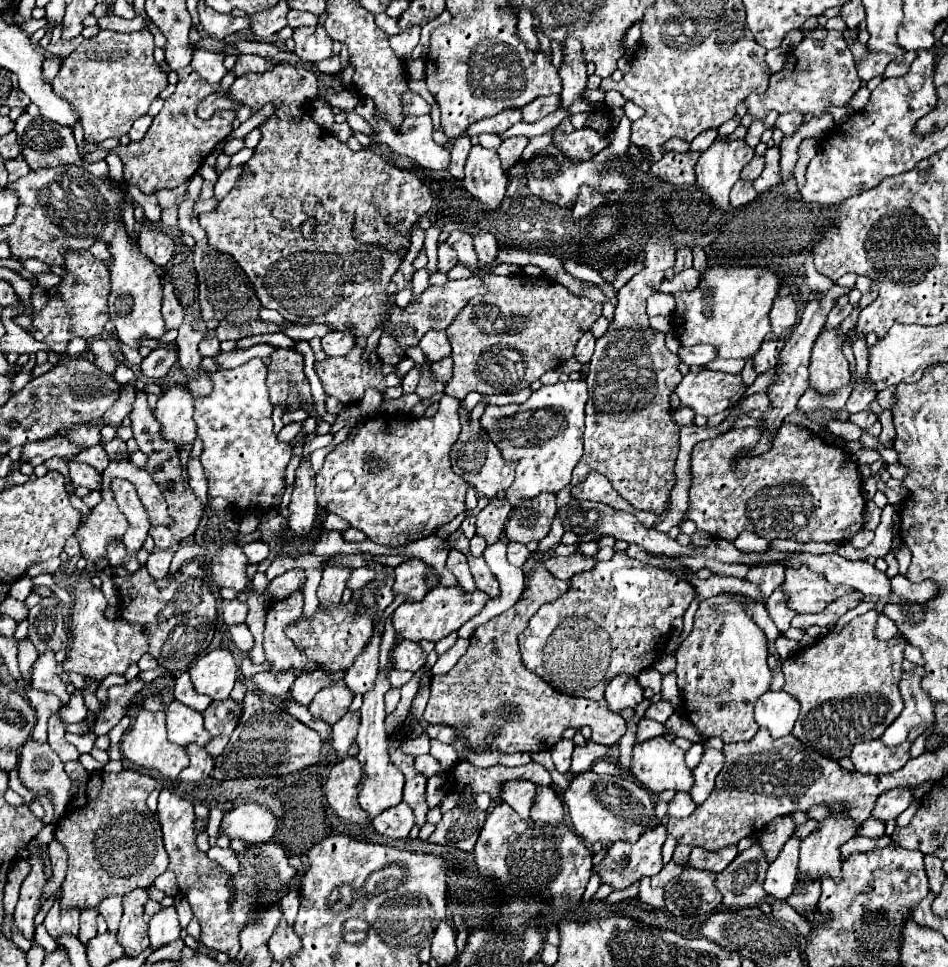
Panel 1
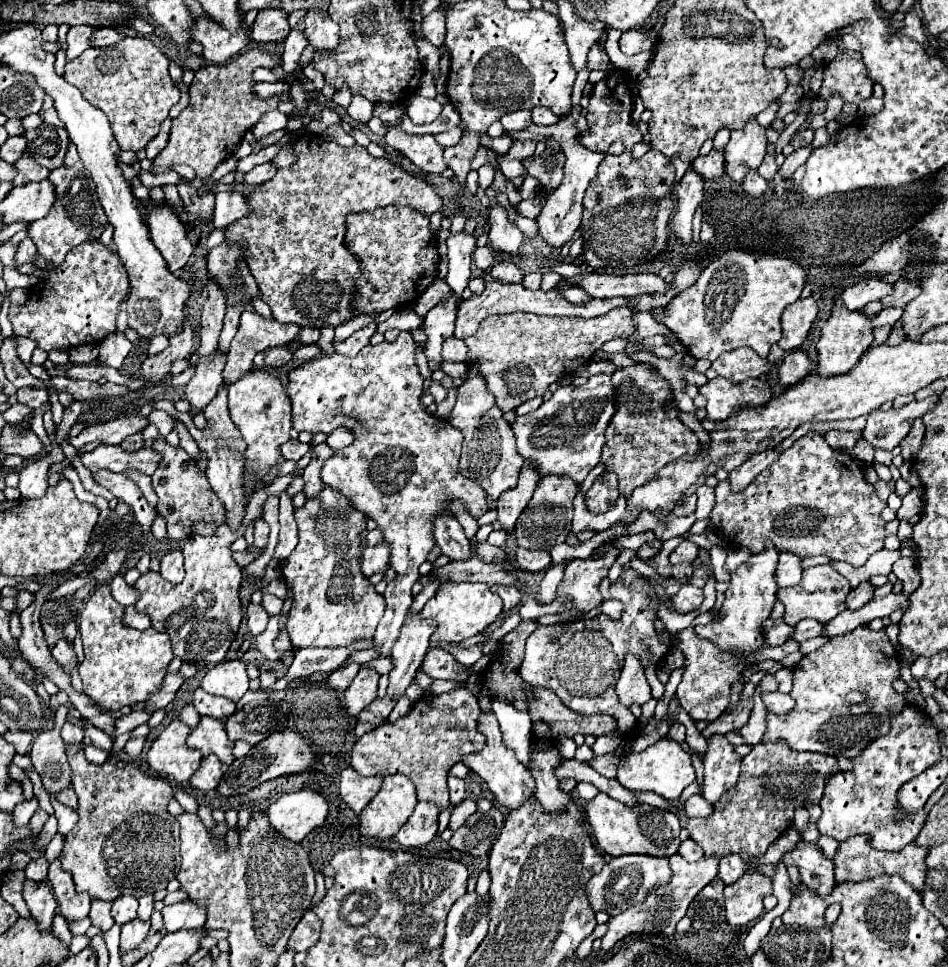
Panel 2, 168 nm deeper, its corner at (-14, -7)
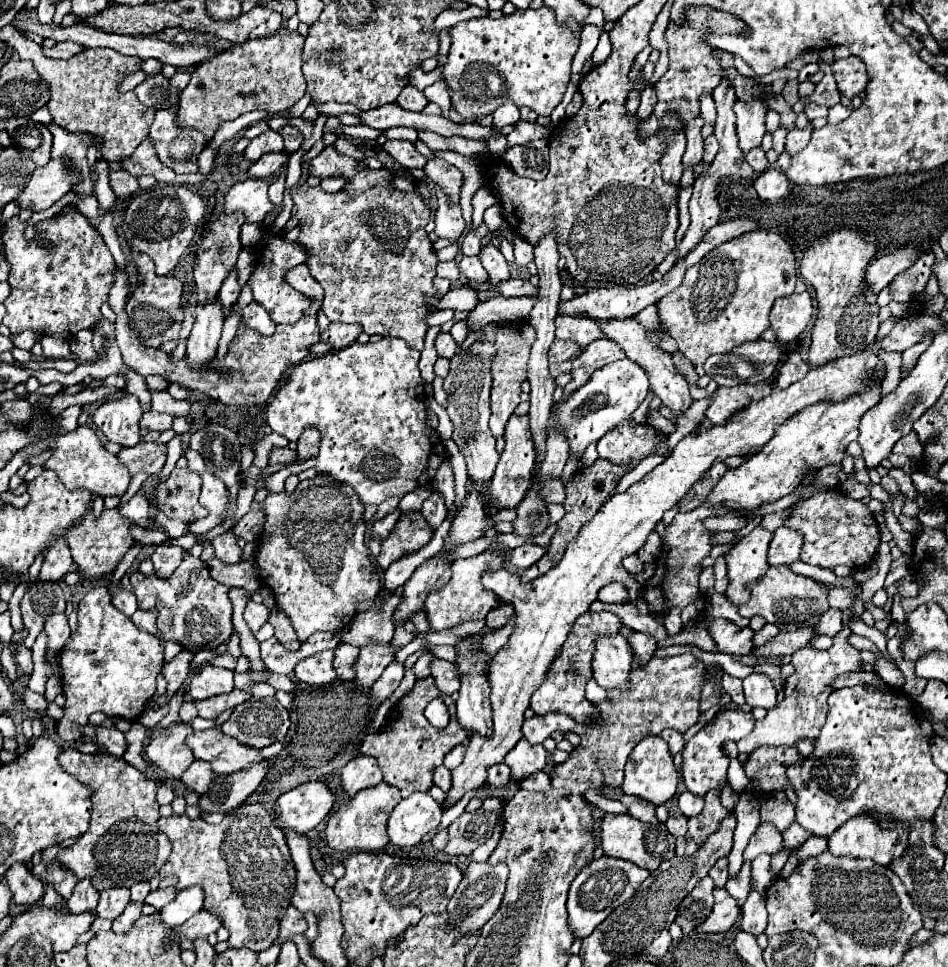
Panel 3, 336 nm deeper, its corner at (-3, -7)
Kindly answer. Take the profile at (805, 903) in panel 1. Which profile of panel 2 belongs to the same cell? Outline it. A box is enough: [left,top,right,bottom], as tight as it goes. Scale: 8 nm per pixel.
[782,842,836,896]

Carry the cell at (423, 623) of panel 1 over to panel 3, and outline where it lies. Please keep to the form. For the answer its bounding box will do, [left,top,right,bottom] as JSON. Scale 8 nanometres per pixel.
[425,550,505,632]

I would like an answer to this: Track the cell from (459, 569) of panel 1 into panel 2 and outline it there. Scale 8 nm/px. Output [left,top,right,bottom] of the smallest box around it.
[434,516,470,560]

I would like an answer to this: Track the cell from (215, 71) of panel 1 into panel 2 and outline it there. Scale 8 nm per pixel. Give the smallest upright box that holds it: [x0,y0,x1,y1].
[192,10,250,64]

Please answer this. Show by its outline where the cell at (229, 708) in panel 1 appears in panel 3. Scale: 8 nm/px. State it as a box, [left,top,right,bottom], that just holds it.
[221,698,289,748]

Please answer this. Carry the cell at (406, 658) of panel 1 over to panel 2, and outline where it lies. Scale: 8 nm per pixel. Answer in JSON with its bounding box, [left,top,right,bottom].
[422,650,470,682]

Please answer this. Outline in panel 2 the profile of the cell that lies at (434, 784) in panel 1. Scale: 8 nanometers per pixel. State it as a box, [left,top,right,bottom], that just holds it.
[448,778,466,804]

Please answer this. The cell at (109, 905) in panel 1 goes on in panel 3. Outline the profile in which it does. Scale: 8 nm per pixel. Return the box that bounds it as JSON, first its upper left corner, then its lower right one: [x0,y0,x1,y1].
[97,888,129,920]

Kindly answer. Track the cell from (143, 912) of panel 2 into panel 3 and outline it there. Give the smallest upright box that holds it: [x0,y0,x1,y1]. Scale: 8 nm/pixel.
[131,882,149,904]

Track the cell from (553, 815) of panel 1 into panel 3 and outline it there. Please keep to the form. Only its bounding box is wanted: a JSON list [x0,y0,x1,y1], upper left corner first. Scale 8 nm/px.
[503,738,547,782]

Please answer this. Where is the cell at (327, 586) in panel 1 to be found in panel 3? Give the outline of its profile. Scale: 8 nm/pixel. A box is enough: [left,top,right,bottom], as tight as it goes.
[369,508,401,540]

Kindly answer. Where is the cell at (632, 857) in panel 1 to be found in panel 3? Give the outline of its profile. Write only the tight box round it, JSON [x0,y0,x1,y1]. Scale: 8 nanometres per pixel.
[567,856,651,938]

